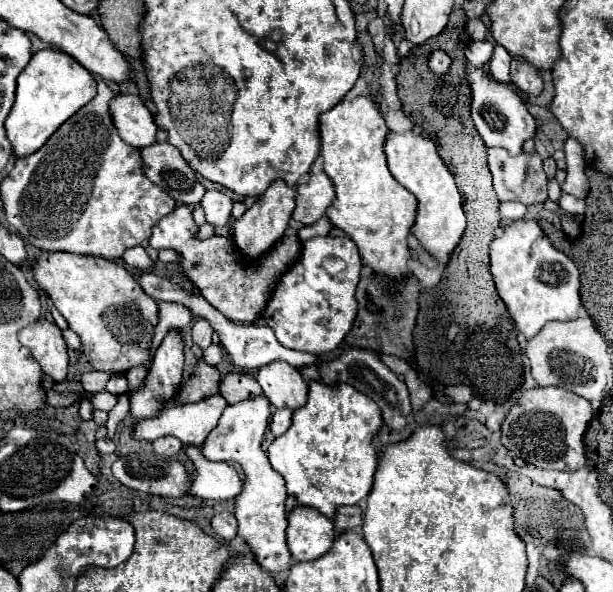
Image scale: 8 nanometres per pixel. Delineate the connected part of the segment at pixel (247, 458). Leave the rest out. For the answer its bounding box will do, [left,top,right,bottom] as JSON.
[202,395,290,573]

